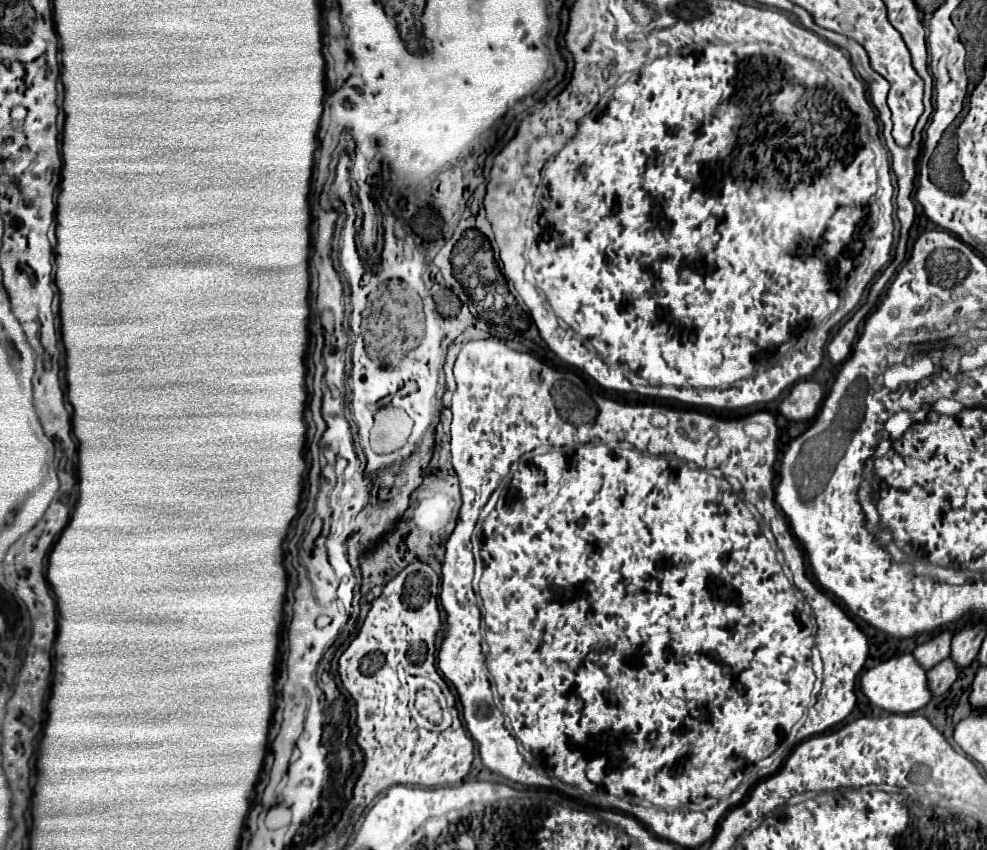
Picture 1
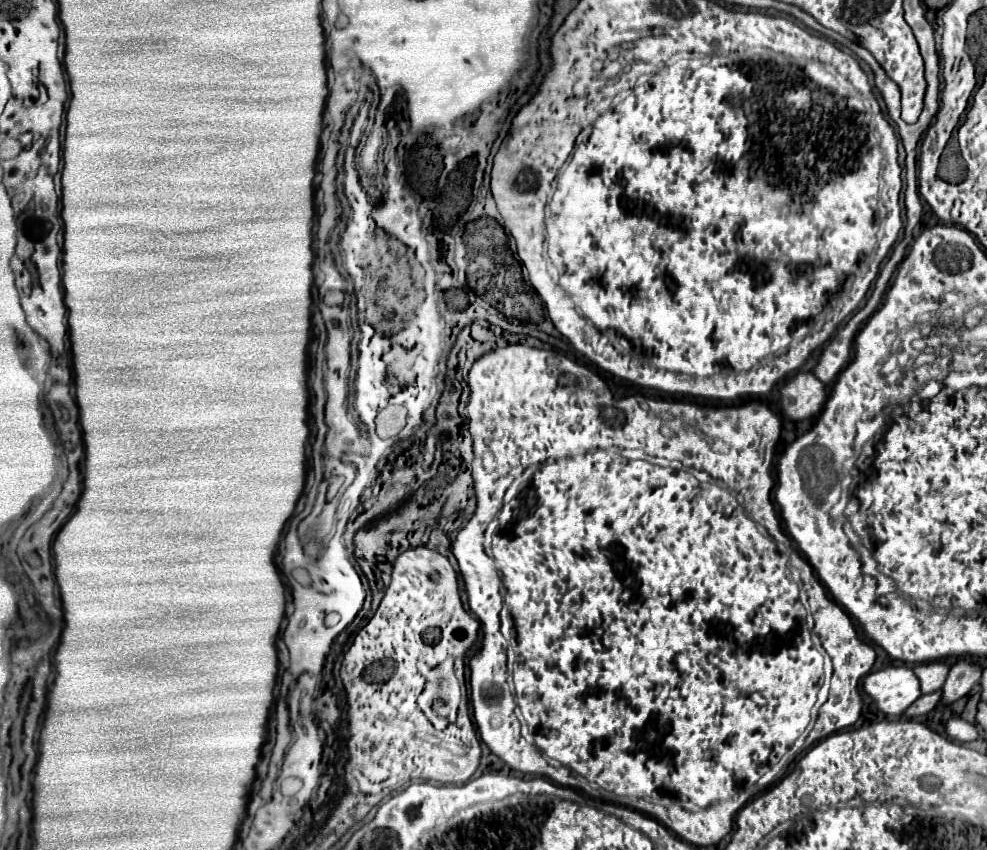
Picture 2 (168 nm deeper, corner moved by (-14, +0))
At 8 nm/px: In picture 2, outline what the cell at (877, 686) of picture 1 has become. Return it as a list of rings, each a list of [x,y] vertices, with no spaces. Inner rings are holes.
[[[906,665],[868,673],[864,677],[864,691],[888,715],[902,715],[922,695],[914,669]]]

